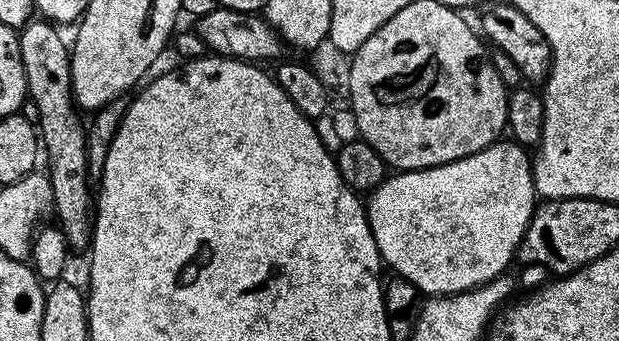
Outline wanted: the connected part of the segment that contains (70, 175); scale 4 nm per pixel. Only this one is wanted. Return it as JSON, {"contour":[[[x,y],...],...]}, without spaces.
{"contour":[[[31,20],[29,24],[24,27],[23,30],[18,31],[18,39],[20,40],[20,60],[24,64],[24,76],[26,77],[26,92],[29,101],[34,102],[36,109],[39,113],[39,122],[37,127],[40,131],[40,146],[44,151],[44,162],[50,165],[50,170],[48,169],[48,177],[50,180],[50,187],[52,188],[52,196],[54,197],[52,203],[52,214],[55,214],[58,219],[56,219],[57,225],[60,227],[62,235],[66,238],[67,247],[73,248],[74,246],[78,250],[85,251],[89,247],[92,241],[92,185],[88,178],[88,160],[86,159],[86,137],[87,137],[87,127],[82,126],[82,122],[78,119],[78,114],[80,115],[79,107],[74,101],[74,89],[72,88],[72,68],[70,67],[70,52],[71,47],[62,39],[63,32],[55,23],[47,20]]]}

